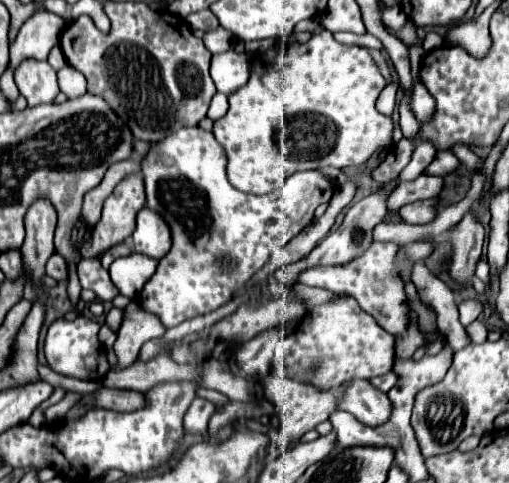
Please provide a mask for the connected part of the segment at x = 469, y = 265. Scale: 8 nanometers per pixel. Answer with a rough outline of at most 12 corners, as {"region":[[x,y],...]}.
{"region":[[471,213],[449,233],[449,275],[469,285],[481,259],[483,225]]}

